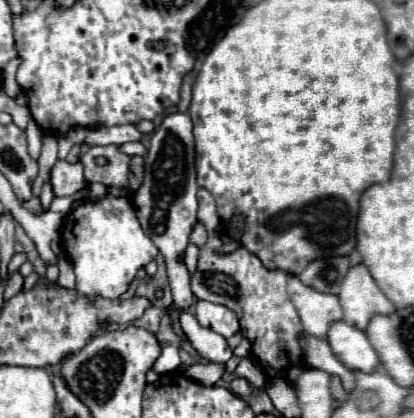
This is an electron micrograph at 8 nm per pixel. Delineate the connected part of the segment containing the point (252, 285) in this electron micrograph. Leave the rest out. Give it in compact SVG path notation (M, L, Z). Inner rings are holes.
M207 190L197 192L199 198L199 210L197 220L205 224L209 230L207 244L199 250L199 262L197 270L191 276L191 290L199 300L219 302L227 308L231 308L241 322L241 328L245 330L247 338L253 342L259 332L275 332L281 342L285 342L285 348L293 352L295 356L301 356L301 320L297 316L297 310L287 294L287 278L289 274L283 270L267 270L263 262L253 256L245 248L237 248L231 254L219 254L223 240L219 238L219 218L215 212L215 200Z

